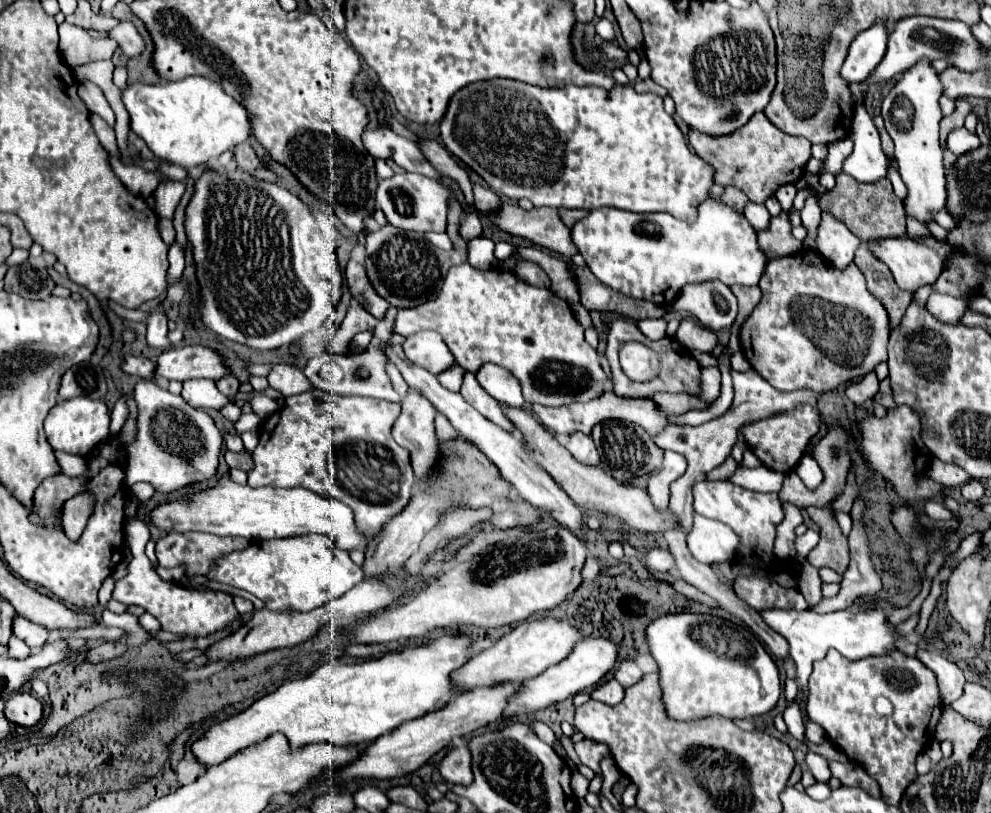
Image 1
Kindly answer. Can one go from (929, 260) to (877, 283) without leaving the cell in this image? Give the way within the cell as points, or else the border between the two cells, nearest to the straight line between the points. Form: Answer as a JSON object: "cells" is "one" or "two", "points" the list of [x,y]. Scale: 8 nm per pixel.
{"cells":"two","points":[[865,243],[871,255],[874,255],[890,269],[896,284],[902,290],[914,294]]}

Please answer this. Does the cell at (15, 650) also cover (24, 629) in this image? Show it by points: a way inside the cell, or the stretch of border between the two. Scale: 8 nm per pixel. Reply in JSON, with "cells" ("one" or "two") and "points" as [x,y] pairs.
{"cells":"two","points":[[13,635],[16,635],[18,638],[20,638],[20,640],[23,640],[31,648],[32,652]]}

